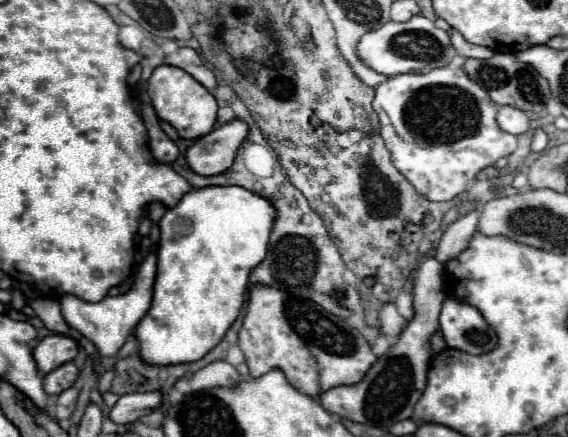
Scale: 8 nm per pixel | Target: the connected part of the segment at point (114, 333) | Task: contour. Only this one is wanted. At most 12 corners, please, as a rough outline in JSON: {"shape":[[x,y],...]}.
{"shape":[[153,251],[132,288],[84,302],[62,296],[62,316],[112,358],[146,314],[157,271]]}

